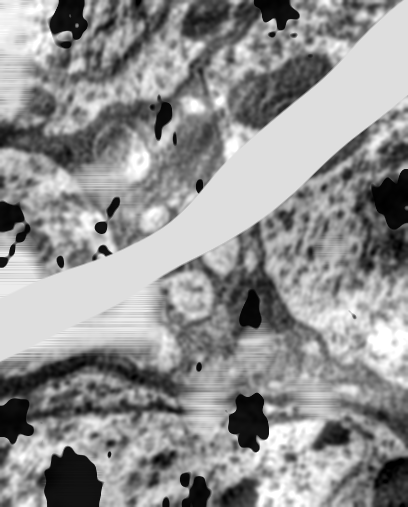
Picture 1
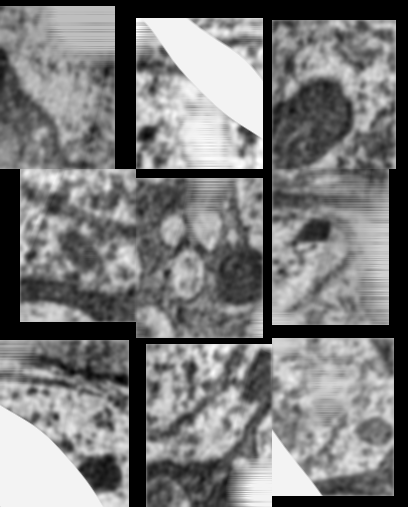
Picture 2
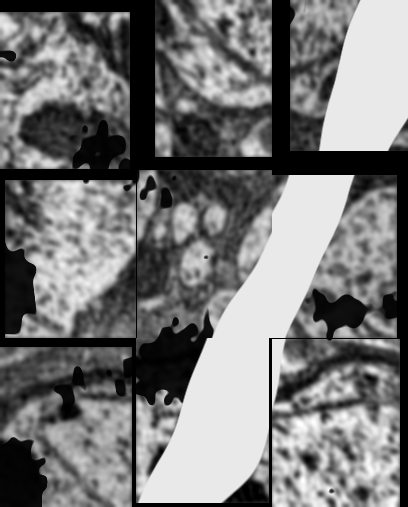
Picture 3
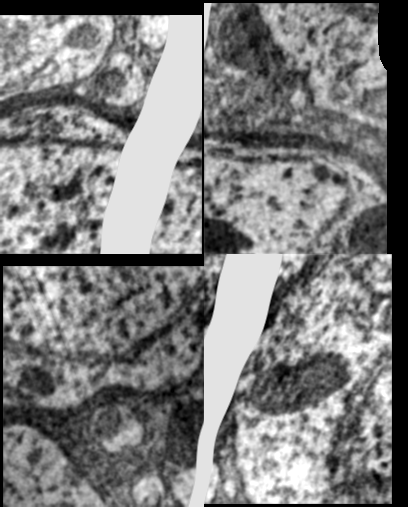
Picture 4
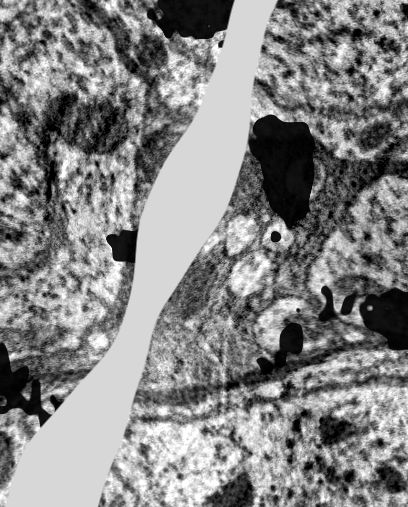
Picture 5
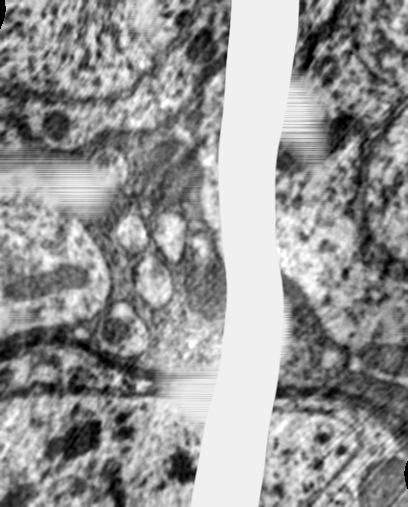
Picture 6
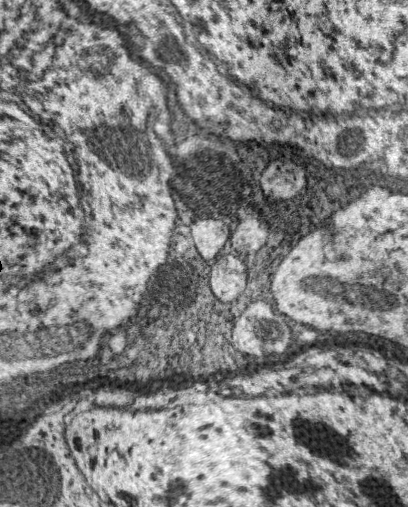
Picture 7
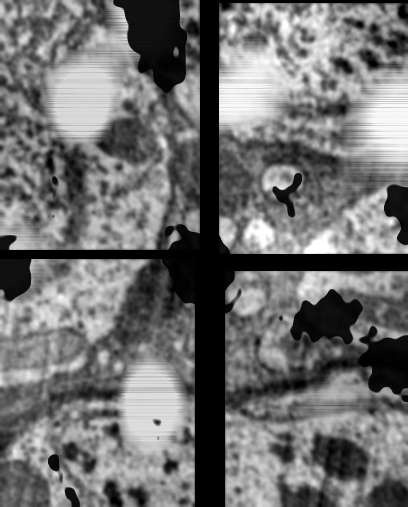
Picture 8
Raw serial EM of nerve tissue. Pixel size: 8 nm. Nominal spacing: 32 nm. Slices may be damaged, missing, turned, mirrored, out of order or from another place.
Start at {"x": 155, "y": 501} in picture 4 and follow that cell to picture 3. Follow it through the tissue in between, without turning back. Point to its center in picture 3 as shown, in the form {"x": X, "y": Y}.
{"x": 215, "y": 219}

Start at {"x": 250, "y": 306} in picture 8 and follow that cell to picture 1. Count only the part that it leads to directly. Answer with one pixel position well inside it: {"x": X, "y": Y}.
{"x": 187, "y": 293}

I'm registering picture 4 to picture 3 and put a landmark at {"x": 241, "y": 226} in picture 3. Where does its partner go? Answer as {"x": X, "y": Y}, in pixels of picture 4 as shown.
{"x": 114, "y": 500}

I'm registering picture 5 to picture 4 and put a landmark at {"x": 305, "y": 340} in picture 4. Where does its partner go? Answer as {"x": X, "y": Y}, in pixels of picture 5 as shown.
{"x": 83, "y": 73}

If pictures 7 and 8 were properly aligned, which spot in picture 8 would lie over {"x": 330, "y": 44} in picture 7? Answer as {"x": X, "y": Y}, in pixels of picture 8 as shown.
{"x": 346, "y": 36}

